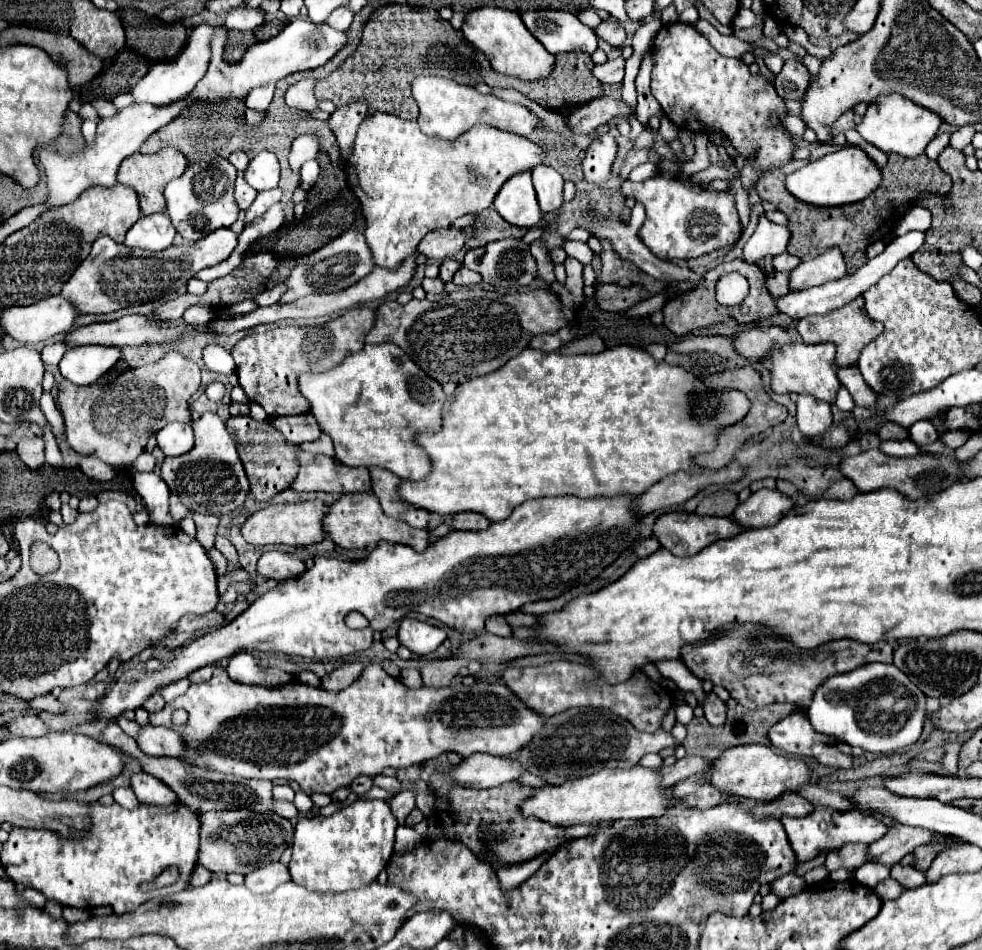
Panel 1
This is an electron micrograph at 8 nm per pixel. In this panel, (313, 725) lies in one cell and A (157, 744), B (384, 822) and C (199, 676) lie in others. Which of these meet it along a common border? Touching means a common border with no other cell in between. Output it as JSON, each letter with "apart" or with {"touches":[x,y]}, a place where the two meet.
{"A":{"touches":[183,740]},"B":"apart","C":{"touches":[208,678]}}

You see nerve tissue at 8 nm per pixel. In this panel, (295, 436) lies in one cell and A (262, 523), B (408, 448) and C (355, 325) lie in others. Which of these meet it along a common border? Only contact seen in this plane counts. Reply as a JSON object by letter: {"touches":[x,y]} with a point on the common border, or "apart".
{"A":"apart","B":{"touches":[316,420]},"C":{"touches":[289,415]}}

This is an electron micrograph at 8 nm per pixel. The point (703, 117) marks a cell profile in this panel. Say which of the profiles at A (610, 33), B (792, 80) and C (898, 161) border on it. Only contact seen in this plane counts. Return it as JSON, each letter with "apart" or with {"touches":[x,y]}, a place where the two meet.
{"A":"apart","B":{"touches":[777,93]},"C":{"touches":[772,169]}}

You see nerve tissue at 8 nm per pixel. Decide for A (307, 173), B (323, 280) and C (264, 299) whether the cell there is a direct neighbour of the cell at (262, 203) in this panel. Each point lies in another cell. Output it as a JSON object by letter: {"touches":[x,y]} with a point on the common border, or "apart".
{"A":"apart","B":"apart","C":"apart"}

